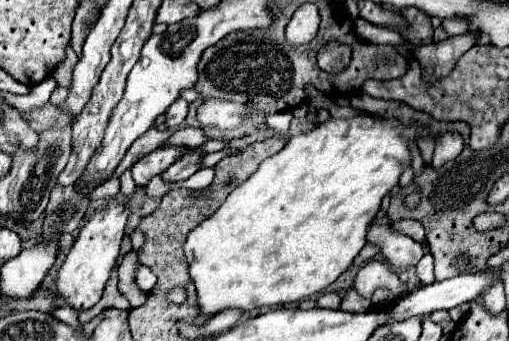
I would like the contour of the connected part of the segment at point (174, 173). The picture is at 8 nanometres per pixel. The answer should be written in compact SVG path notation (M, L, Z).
M191 153L191 155L183 155L179 161L175 161L169 169L165 169L161 173L161 179L165 183L177 183L177 181L185 181L189 179L201 165L201 155Z

